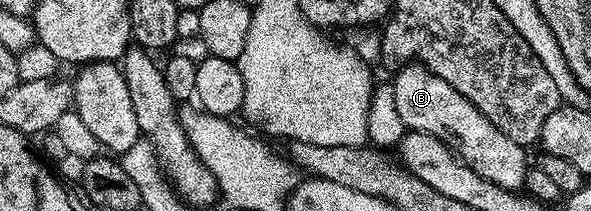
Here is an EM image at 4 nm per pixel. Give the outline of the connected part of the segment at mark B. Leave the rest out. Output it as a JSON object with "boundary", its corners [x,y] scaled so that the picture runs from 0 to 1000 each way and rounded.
{"boundary":[[[692,294],[673,318],[672,332],[672,365],[663,365],[662,393],[668,427],[668,488],[690,621],[729,635],[743,654],[794,777],[797,806],[804,806],[804,825],[824,844],[824,863],[838,863],[838,882],[870,900],[887,896],[892,763],[888,763],[890,706],[885,687],[878,673],[865,673],[865,654],[858,654],[858,635],[851,635],[851,616],[844,616],[844,597],[831,578],[831,559],[819,550],[802,493],[790,483],[790,464],[783,464],[783,445],[777,445],[777,427],[770,427],[770,408],[750,389],[750,370],[738,360],[719,308]]]}

